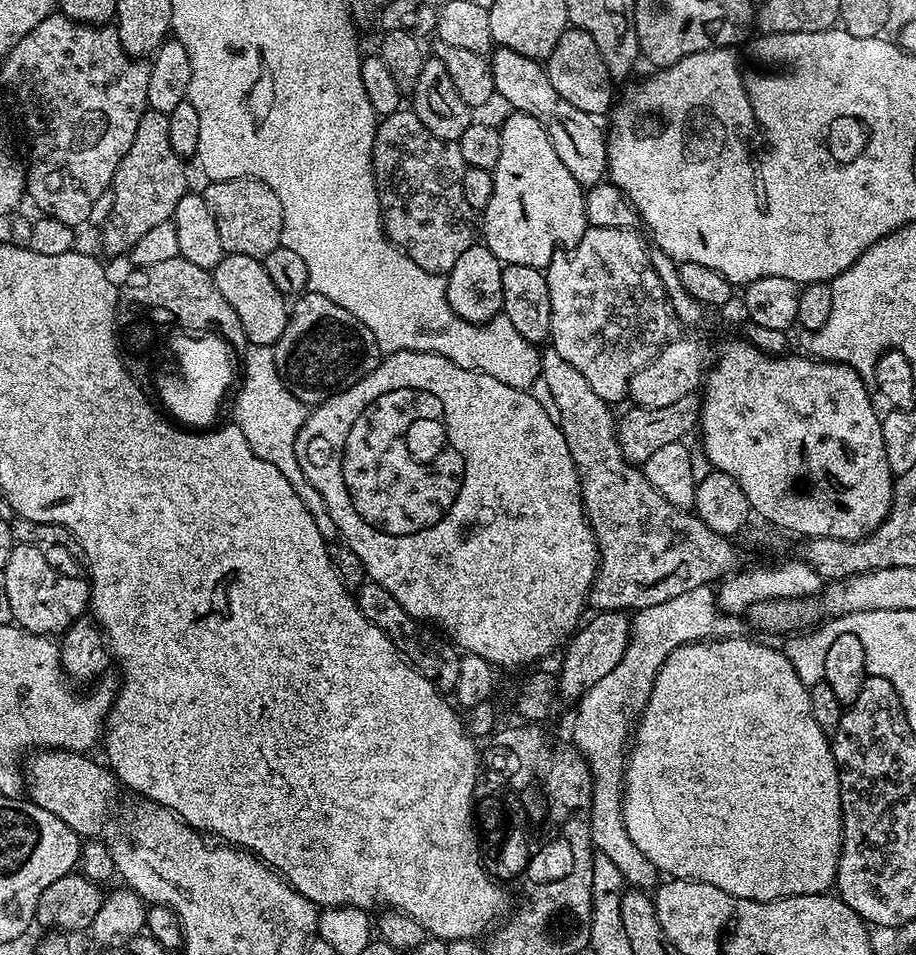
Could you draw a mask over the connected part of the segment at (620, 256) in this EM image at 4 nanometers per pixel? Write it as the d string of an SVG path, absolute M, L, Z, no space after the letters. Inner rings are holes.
M589 226L577 244L557 252L546 269L552 315L550 347L562 354L562 358L566 358L566 362L570 362L570 366L590 382L598 398L609 402L623 401L627 397L630 378L649 364L669 339L669 304L658 274L651 265L649 249L640 241L638 233L631 228Z

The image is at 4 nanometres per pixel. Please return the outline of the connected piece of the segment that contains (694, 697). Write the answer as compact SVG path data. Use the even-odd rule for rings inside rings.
M743 635L729 636L726 642L697 642L684 644L679 650L668 655L664 667L658 670L656 682L652 685L652 697L644 707L642 715L634 729L634 739L630 744L630 755L624 765L624 825L626 832L632 836L634 846L642 850L642 854L657 870L662 870L668 878L687 878L699 884L713 884L718 890L730 893L731 896L747 900L762 900L771 902L781 900L793 894L824 894L833 887L834 869L838 866L840 857L840 775L834 770L832 762L832 745L826 739L824 731L816 725L814 718L808 714L808 689L792 675L790 662L784 659L783 651L768 652L764 644L744 644Z

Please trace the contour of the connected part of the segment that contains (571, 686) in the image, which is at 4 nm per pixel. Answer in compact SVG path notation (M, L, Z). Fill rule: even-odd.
M627 611L622 612L596 612L593 620L583 625L569 639L563 649L564 661L558 671L558 692L571 702L579 701L581 696L594 686L594 682L602 682L614 666L622 660L622 654L626 652L628 645L628 633L630 631L630 616Z

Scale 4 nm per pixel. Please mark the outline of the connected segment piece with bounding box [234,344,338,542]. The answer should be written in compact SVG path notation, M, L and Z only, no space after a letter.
M249 344L242 354L244 360L244 385L236 396L236 416L234 422L238 430L242 430L246 442L250 442L250 450L262 458L262 462L270 462L286 477L286 482L294 486L294 494L302 498L302 506L310 510L310 518L314 518L314 526L318 526L318 534L329 542L337 539L334 518L330 518L330 510L326 510L326 502L322 502L322 494L310 486L306 474L302 474L302 466L298 466L296 439L298 430L302 430L309 409L298 399L288 387L287 382L278 374L278 366L274 362L274 347L270 344Z

